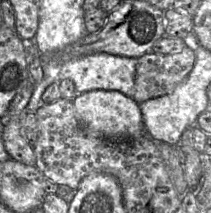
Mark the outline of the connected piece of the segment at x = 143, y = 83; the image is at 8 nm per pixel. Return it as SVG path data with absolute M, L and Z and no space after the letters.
M188 35L187 46L180 52L145 53L137 58L133 99L141 104L171 93L183 82L195 63L195 36Z

